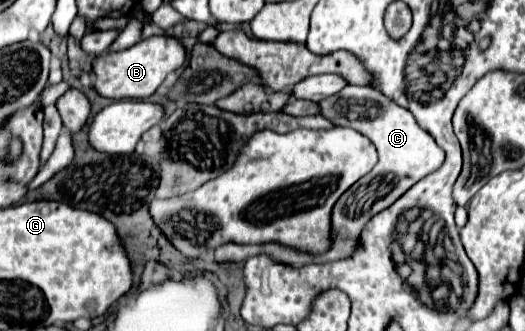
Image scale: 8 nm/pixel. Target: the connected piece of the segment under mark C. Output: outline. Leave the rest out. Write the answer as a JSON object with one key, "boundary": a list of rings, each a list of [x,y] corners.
{"boundary":[[[348,85],[344,87],[344,91],[340,91],[340,95],[332,95],[332,99],[320,101],[320,109],[322,109],[320,113],[326,115],[334,125],[356,129],[358,133],[366,135],[378,149],[378,163],[374,171],[370,171],[360,181],[356,181],[350,189],[346,189],[332,209],[332,217],[330,217],[332,245],[328,251],[320,253],[320,263],[324,263],[324,261],[348,257],[358,243],[358,235],[362,227],[376,213],[390,207],[420,179],[440,169],[440,165],[444,163],[444,151],[436,143],[432,143],[432,135],[416,123],[414,115],[408,109],[396,105],[376,87]]]}

